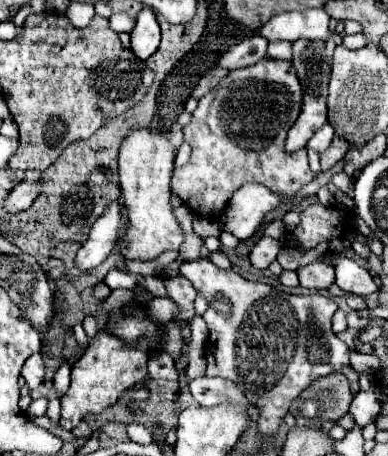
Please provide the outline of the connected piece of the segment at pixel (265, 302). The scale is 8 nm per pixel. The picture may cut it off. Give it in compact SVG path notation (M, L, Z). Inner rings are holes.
M209 258L185 262L181 266L181 274L209 302L209 308L203 314L203 320L207 322L209 328L209 340L205 350L207 376L229 378L243 390L249 402L259 408L259 432L265 438L277 432L277 426L287 414L291 400L297 398L313 380L333 372L341 374L343 368L353 370L349 362L351 352L349 346L343 340L339 340L331 328L331 318L337 310L333 298L327 298L323 294L303 294L303 296L285 294L269 284L249 282L233 270L219 270L215 264L211 264Z

